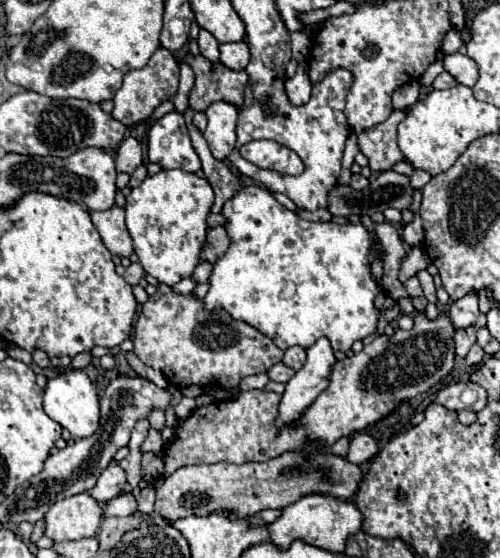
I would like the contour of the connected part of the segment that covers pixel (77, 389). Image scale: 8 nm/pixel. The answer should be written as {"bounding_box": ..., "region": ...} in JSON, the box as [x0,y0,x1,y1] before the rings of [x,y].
{"bounding_box":[44,370,100,438],"region":[[[68,370],[62,372],[58,378],[48,380],[48,386],[44,390],[44,410],[54,422],[66,428],[72,436],[86,438],[98,430],[98,420],[100,420],[98,390],[82,370]]]}

